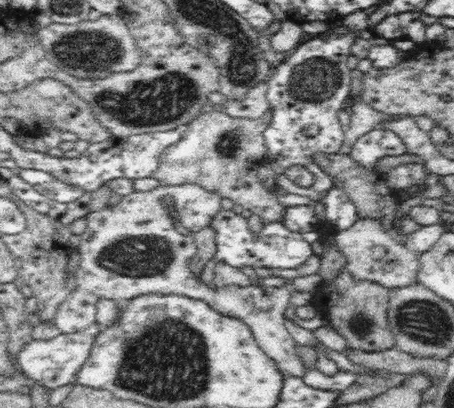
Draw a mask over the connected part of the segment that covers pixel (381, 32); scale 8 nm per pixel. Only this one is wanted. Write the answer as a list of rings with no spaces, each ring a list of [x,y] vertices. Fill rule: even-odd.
[[[408,11],[385,16],[372,28],[375,36],[386,38],[393,42],[395,39],[406,38],[416,44],[425,41],[426,26],[420,20],[419,11]]]

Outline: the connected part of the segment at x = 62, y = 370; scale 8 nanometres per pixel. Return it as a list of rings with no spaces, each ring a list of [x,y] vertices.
[[[95,322],[86,330],[74,334],[60,334],[50,340],[33,339],[18,352],[18,364],[27,376],[40,386],[44,387],[47,392],[52,392],[60,386],[75,384],[78,380],[78,370],[86,364],[90,356],[91,348],[96,335],[102,327]]]

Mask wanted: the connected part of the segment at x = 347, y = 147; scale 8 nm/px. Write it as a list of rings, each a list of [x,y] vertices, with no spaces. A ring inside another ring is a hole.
[[[360,98],[351,100],[352,106],[348,109],[351,113],[351,125],[345,129],[344,141],[339,155],[349,155],[352,152],[352,146],[358,141],[359,137],[364,136],[372,129],[376,129],[381,123],[390,121],[391,119],[398,119],[399,116],[391,116],[378,112],[365,104]]]

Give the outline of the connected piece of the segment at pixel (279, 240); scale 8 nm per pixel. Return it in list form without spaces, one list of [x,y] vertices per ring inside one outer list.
[[[222,209],[212,220],[210,220],[210,227],[216,231],[216,248],[217,252],[214,260],[219,263],[225,263],[229,266],[242,268],[260,269],[260,268],[280,268],[280,269],[296,269],[310,256],[313,256],[311,245],[302,237],[302,233],[292,232],[286,228],[286,225],[281,222],[268,222],[264,224],[262,230],[258,234],[254,234],[248,226],[248,223],[242,217],[242,214],[236,214],[231,210]]]

